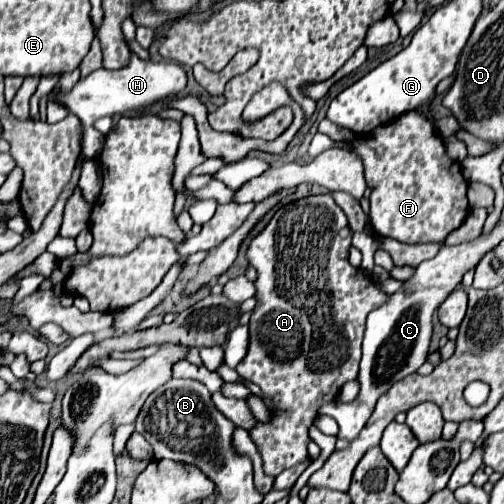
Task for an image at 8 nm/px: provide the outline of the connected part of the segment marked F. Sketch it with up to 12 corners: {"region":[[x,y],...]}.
{"region":[[408,111],[348,147],[370,225],[444,241],[468,183],[432,121]]}

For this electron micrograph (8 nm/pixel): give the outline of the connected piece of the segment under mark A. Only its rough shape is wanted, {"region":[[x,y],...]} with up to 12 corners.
{"region":[[332,195],[282,205],[236,371],[274,405],[264,473],[312,461],[310,427],[358,377],[390,295],[348,261]]}

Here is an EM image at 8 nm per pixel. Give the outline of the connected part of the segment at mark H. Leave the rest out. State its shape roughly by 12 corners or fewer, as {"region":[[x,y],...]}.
{"region":[[178,63],[100,67],[58,99],[82,121],[82,153],[94,159],[100,117],[162,103],[186,89]]}

